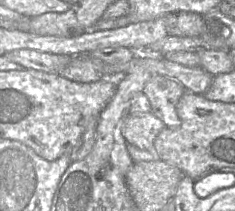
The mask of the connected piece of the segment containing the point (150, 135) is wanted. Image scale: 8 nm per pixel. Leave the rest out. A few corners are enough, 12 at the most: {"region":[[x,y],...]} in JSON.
{"region":[[150,112],[129,115],[122,132],[128,144],[153,150],[163,121]]}

